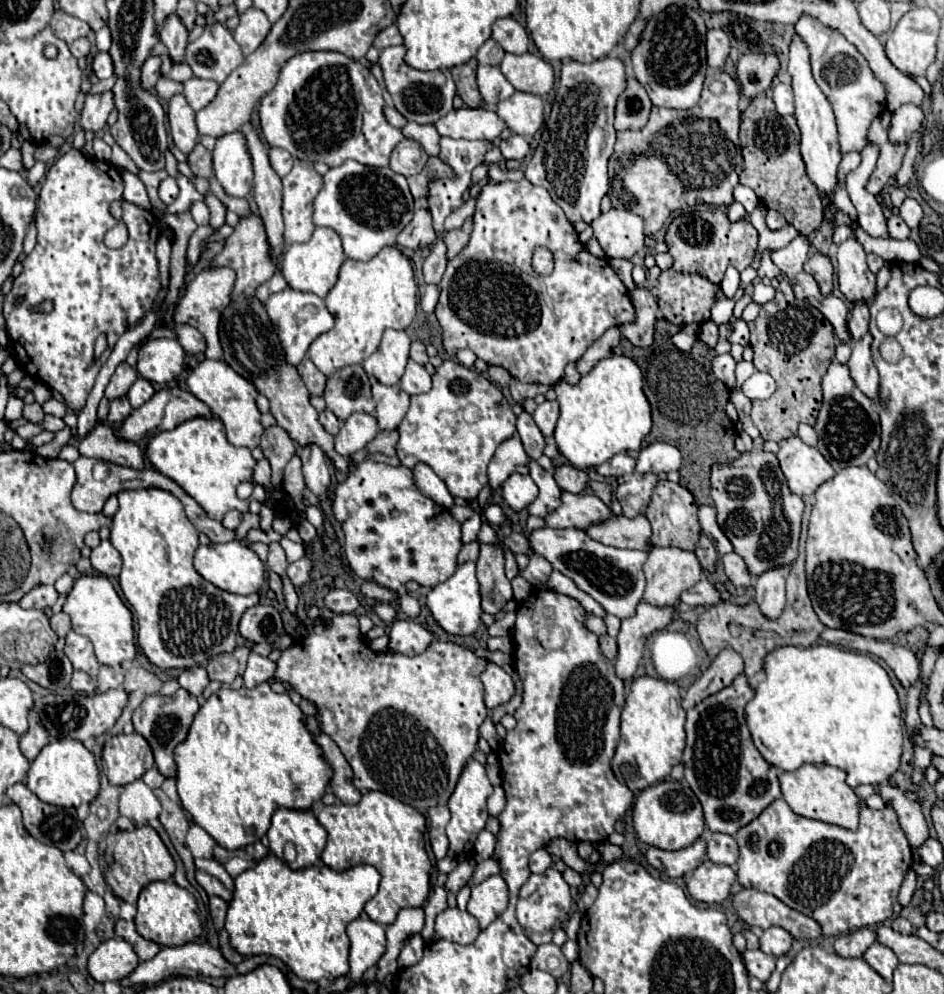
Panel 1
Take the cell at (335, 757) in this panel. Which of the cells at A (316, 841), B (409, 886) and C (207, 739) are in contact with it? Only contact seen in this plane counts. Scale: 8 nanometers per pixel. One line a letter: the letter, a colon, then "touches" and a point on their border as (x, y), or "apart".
A: apart
B: touches (351, 803)
C: touches (326, 759)

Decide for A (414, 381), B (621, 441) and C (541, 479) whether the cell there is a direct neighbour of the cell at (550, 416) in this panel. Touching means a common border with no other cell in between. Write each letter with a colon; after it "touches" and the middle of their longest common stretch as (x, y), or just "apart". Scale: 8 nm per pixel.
A: apart
B: touches (557, 419)
C: apart

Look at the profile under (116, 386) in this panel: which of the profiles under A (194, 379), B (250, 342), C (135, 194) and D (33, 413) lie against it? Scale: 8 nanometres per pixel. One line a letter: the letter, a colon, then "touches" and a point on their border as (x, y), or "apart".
A: apart
B: apart
C: apart
D: apart

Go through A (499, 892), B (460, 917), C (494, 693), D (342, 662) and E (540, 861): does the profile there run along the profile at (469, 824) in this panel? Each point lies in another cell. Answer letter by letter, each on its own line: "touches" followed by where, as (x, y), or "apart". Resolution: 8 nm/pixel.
A: apart
B: apart
C: apart
D: touches (457, 780)
E: apart

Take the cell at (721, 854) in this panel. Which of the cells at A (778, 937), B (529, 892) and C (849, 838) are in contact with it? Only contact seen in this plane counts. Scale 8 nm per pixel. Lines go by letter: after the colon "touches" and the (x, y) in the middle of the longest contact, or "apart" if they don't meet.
A: apart
B: apart
C: touches (738, 851)

